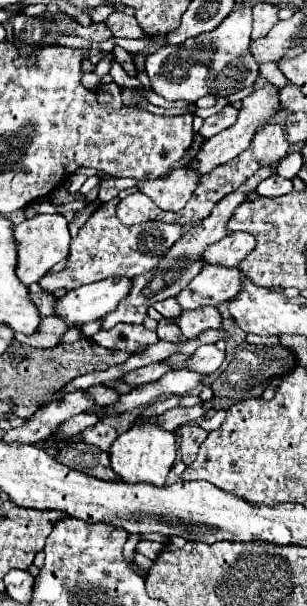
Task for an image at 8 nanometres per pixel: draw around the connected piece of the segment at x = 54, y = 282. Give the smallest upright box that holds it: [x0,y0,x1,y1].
[40,198,182,292]

